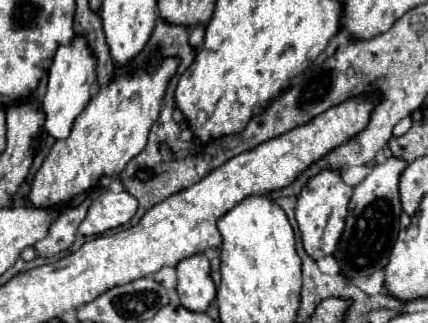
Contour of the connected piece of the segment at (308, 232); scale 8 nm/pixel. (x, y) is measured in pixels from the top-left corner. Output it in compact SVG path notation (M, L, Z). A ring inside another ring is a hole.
M334 168L318 172L302 188L302 192L298 196L298 204L296 204L296 220L298 220L298 228L302 232L304 250L314 260L320 260L320 258L336 252L340 236L344 232L352 192L354 192L354 188L348 186L346 182L342 182L342 172L334 170Z

